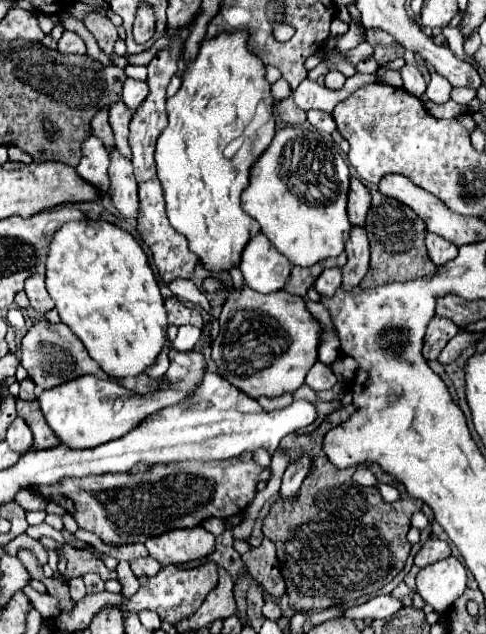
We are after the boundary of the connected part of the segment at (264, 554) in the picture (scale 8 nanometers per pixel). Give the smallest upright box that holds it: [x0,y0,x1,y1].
[241,539,285,597]

